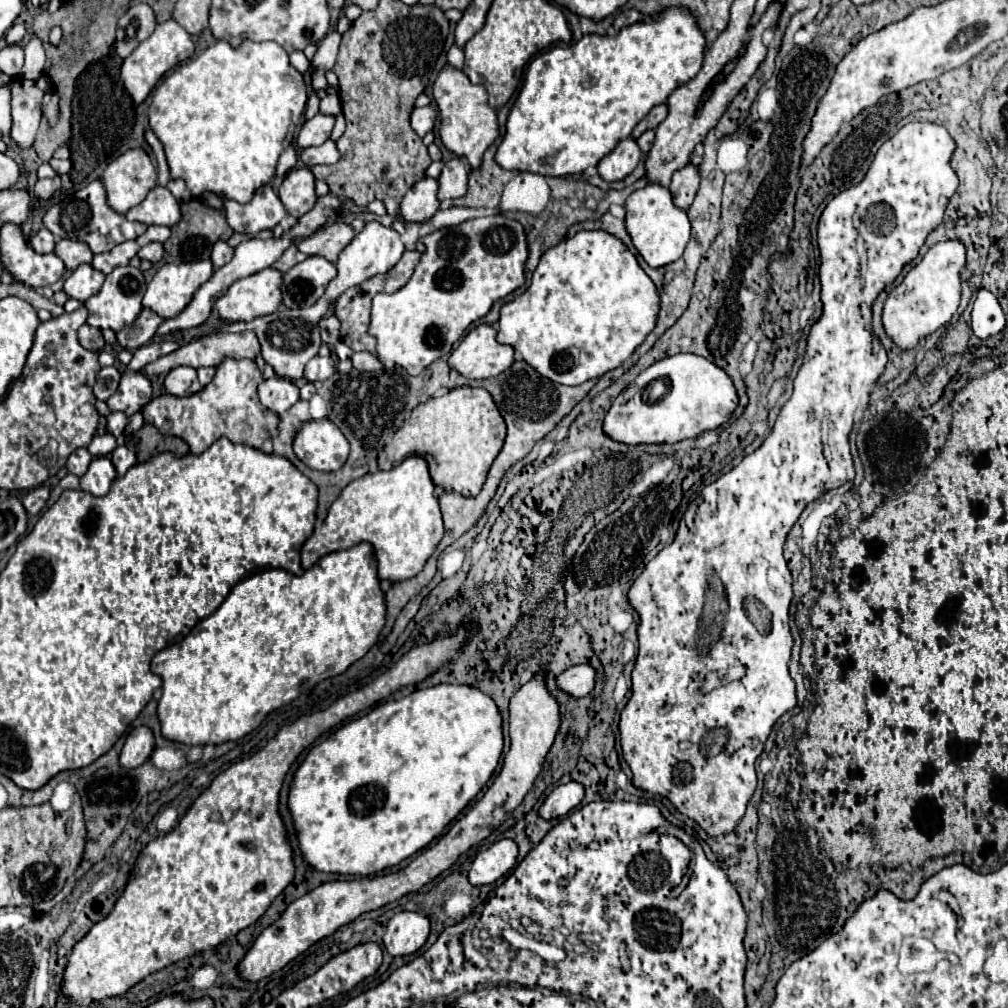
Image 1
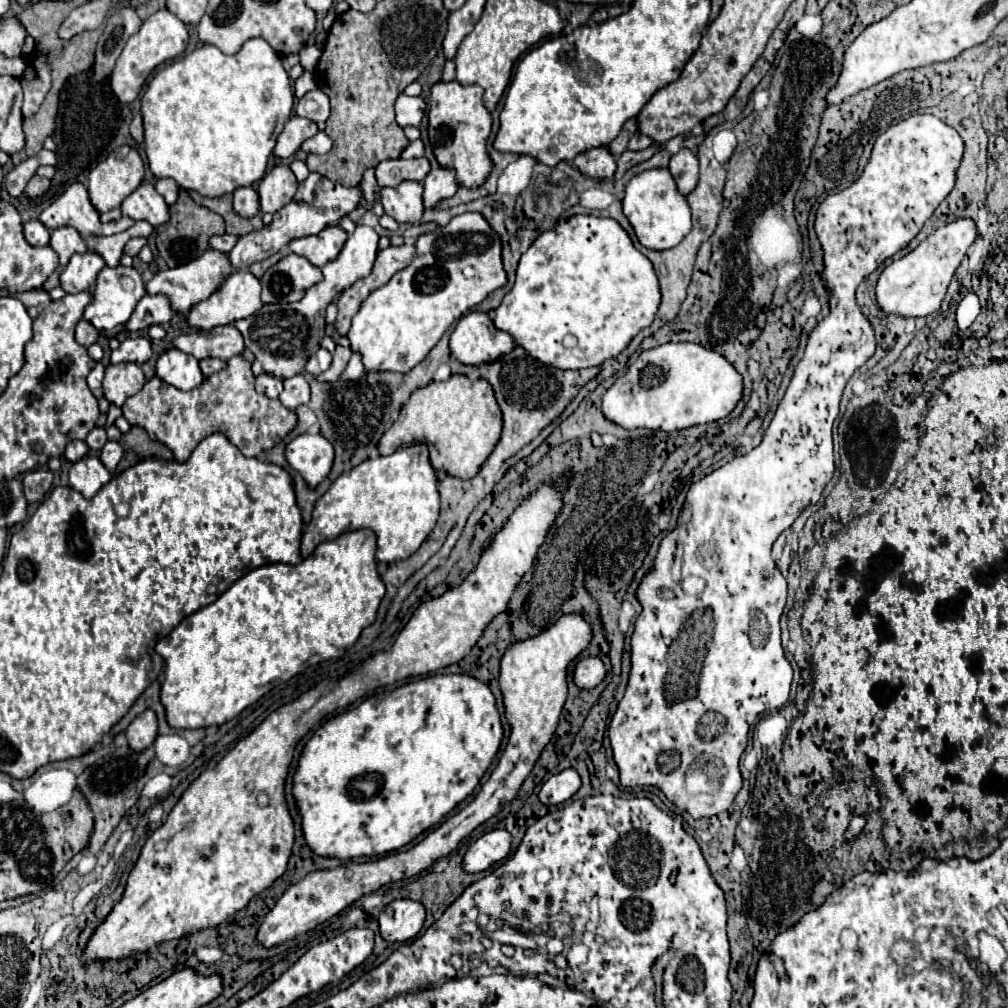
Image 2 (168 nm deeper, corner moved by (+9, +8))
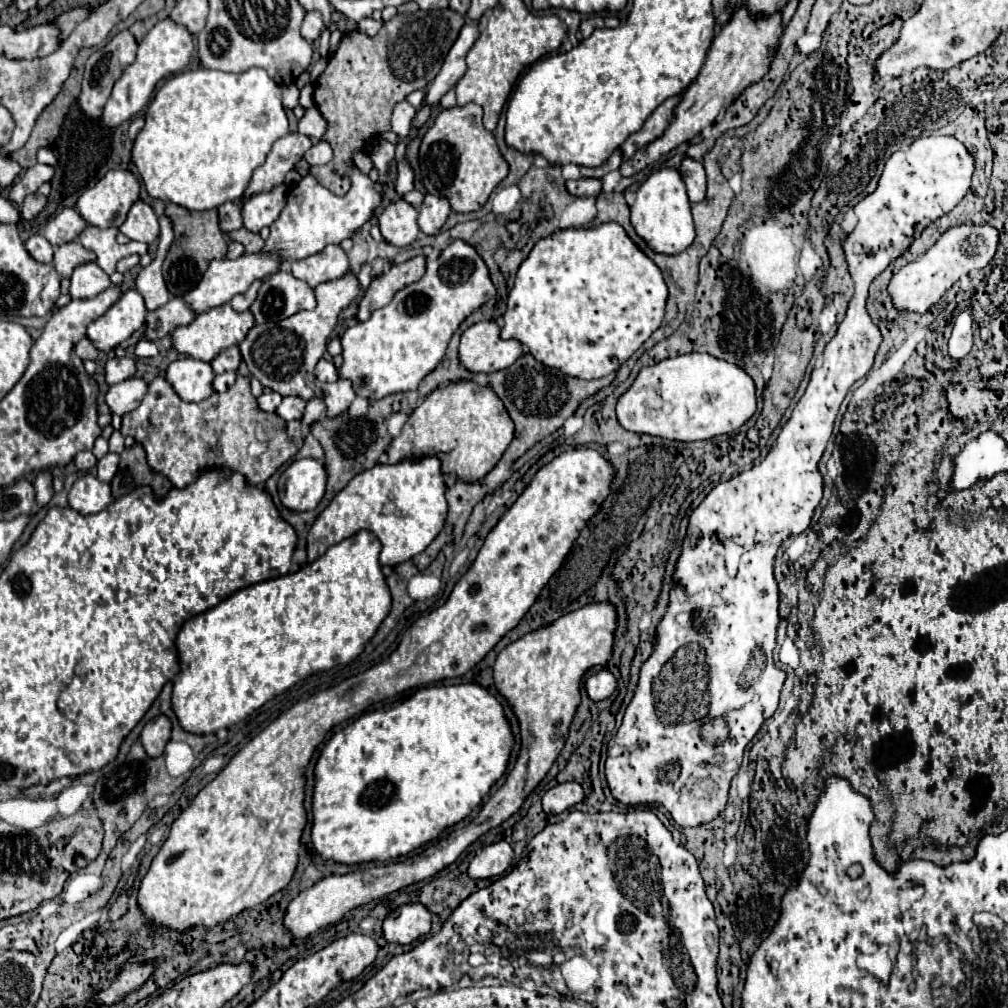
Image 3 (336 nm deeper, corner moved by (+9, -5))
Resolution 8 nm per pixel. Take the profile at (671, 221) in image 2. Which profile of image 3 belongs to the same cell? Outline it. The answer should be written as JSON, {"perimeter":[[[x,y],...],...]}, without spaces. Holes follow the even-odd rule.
{"perimeter":[[[661,168],[639,186],[635,202],[631,206],[631,226],[647,242],[647,246],[659,254],[681,254],[693,244],[695,228],[691,218],[691,204],[681,174],[677,170]]]}

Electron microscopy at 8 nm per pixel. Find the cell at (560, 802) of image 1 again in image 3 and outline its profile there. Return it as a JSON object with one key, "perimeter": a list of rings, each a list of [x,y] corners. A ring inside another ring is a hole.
{"perimeter":[[[563,782],[545,792],[543,810],[545,814],[563,814],[581,800],[583,800],[583,788],[577,782]]]}

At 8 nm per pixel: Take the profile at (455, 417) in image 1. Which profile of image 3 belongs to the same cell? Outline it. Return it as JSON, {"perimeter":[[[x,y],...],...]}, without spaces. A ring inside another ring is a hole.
{"perimeter":[[[457,382],[433,390],[423,400],[405,422],[401,434],[389,444],[387,456],[389,464],[397,464],[405,458],[437,456],[443,474],[453,474],[463,482],[479,482],[497,466],[511,440],[513,422],[497,394],[493,394],[489,386]]]}

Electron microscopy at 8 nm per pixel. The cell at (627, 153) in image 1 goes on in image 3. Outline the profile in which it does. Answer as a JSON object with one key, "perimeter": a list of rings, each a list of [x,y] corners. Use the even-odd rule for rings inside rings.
{"perimeter":[[[579,178],[579,180],[567,180],[567,190],[575,196],[599,196],[603,188],[603,182],[599,178]]]}

